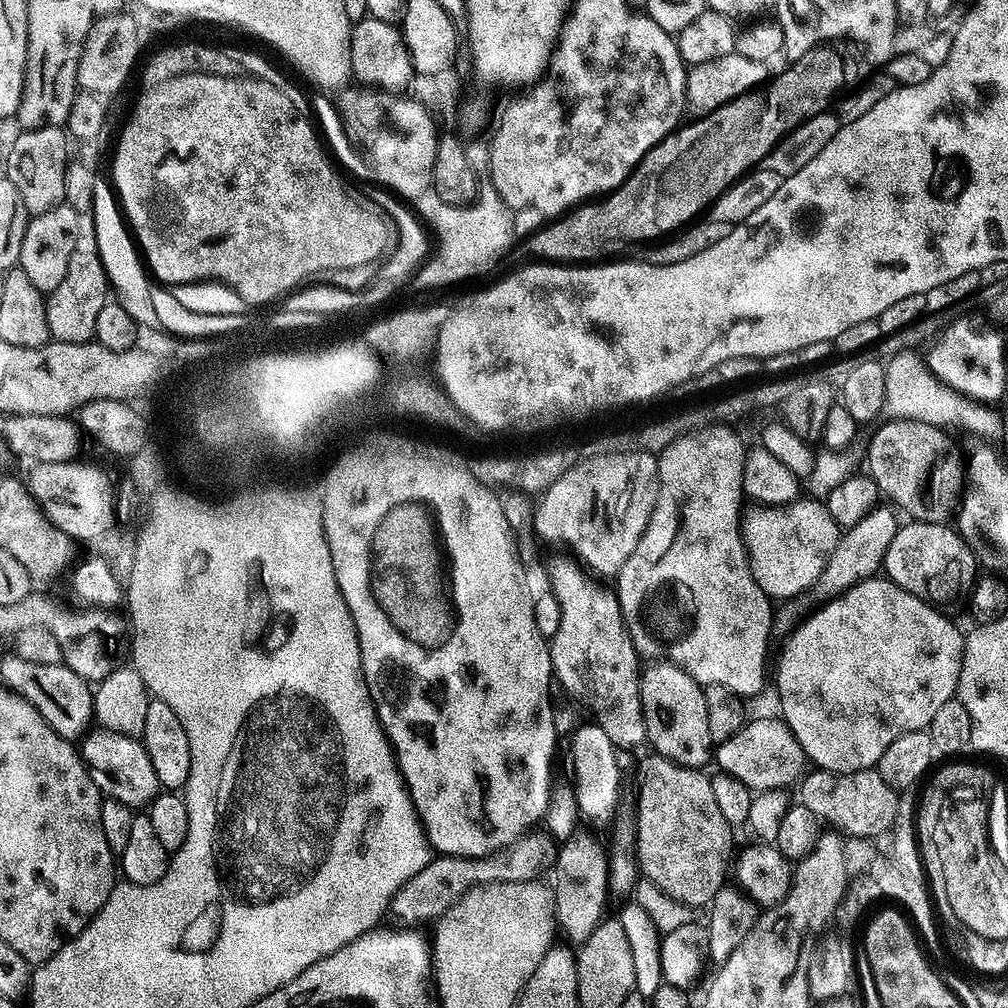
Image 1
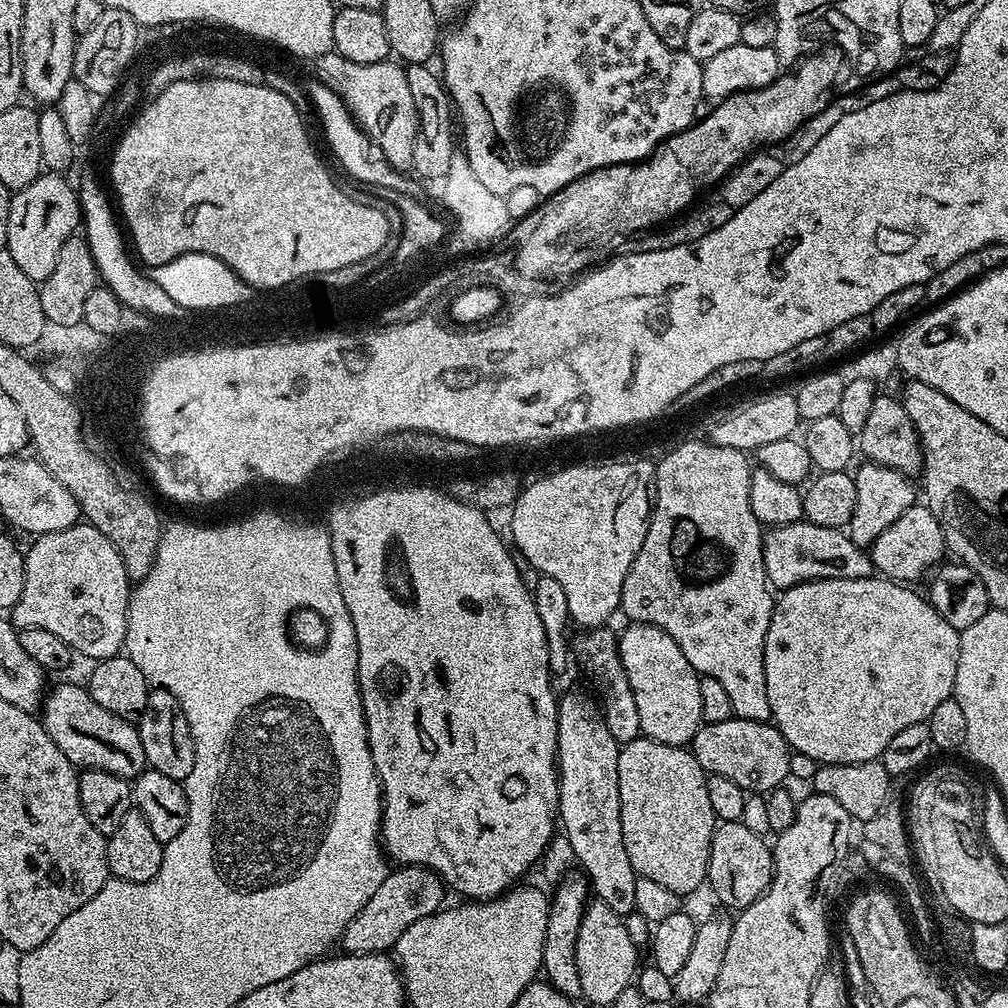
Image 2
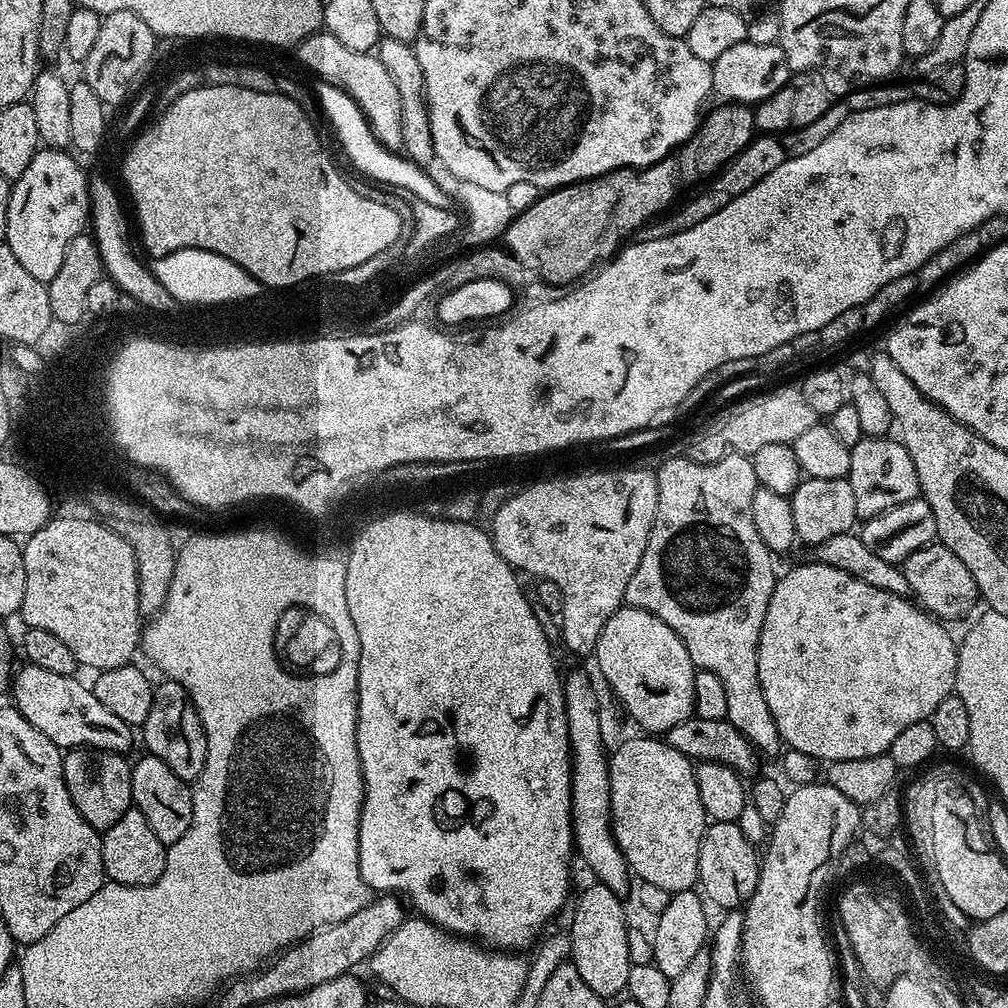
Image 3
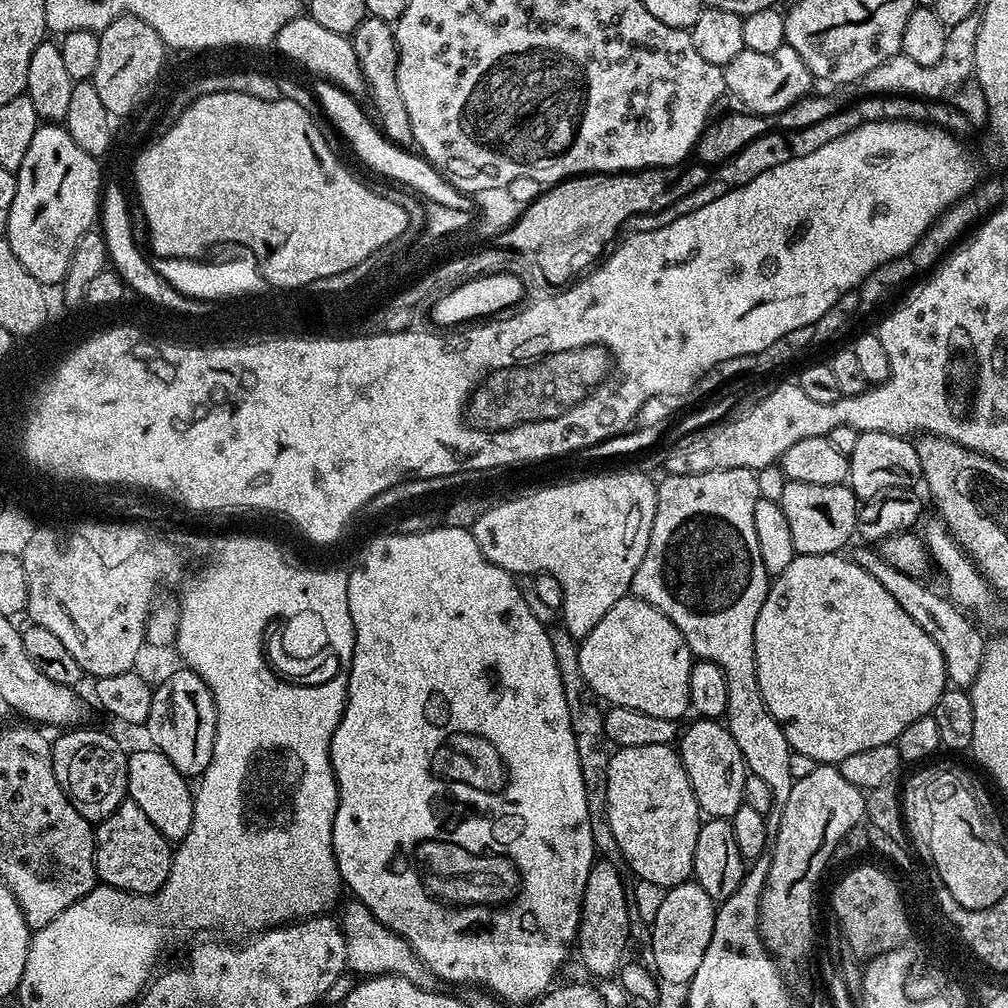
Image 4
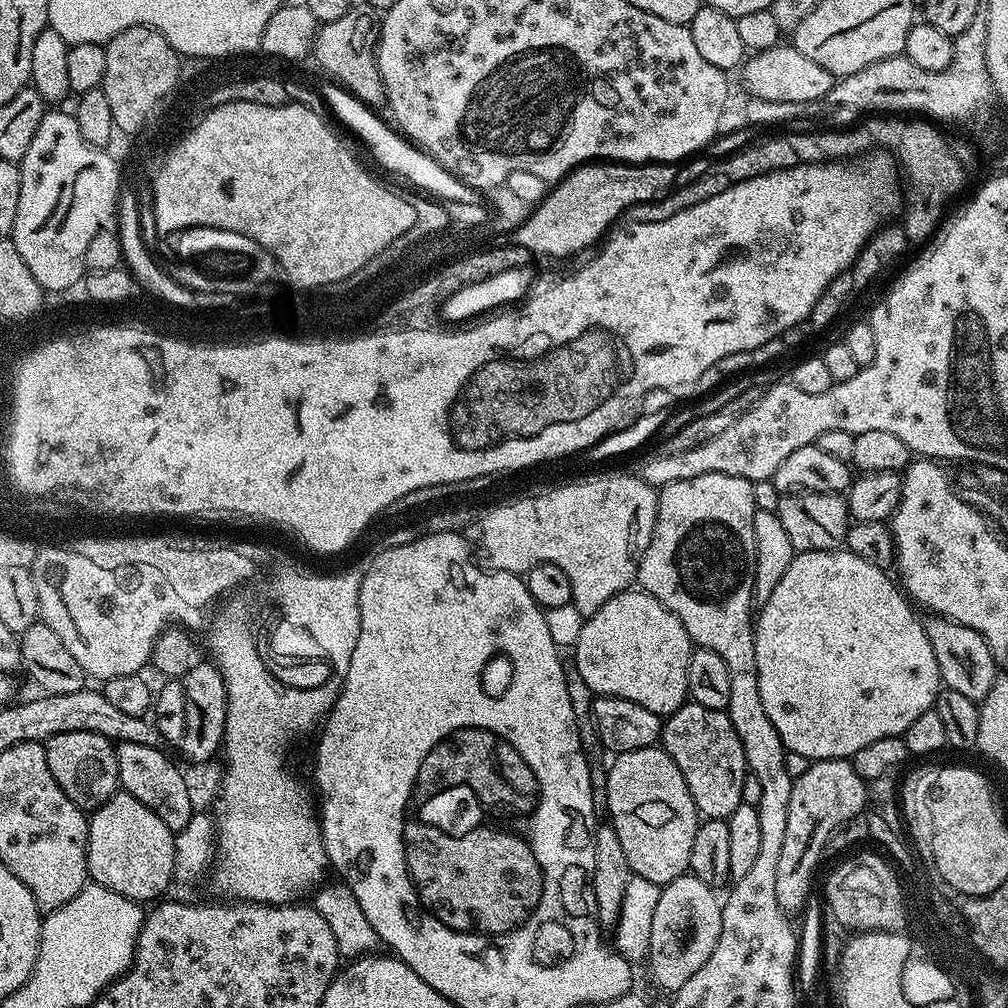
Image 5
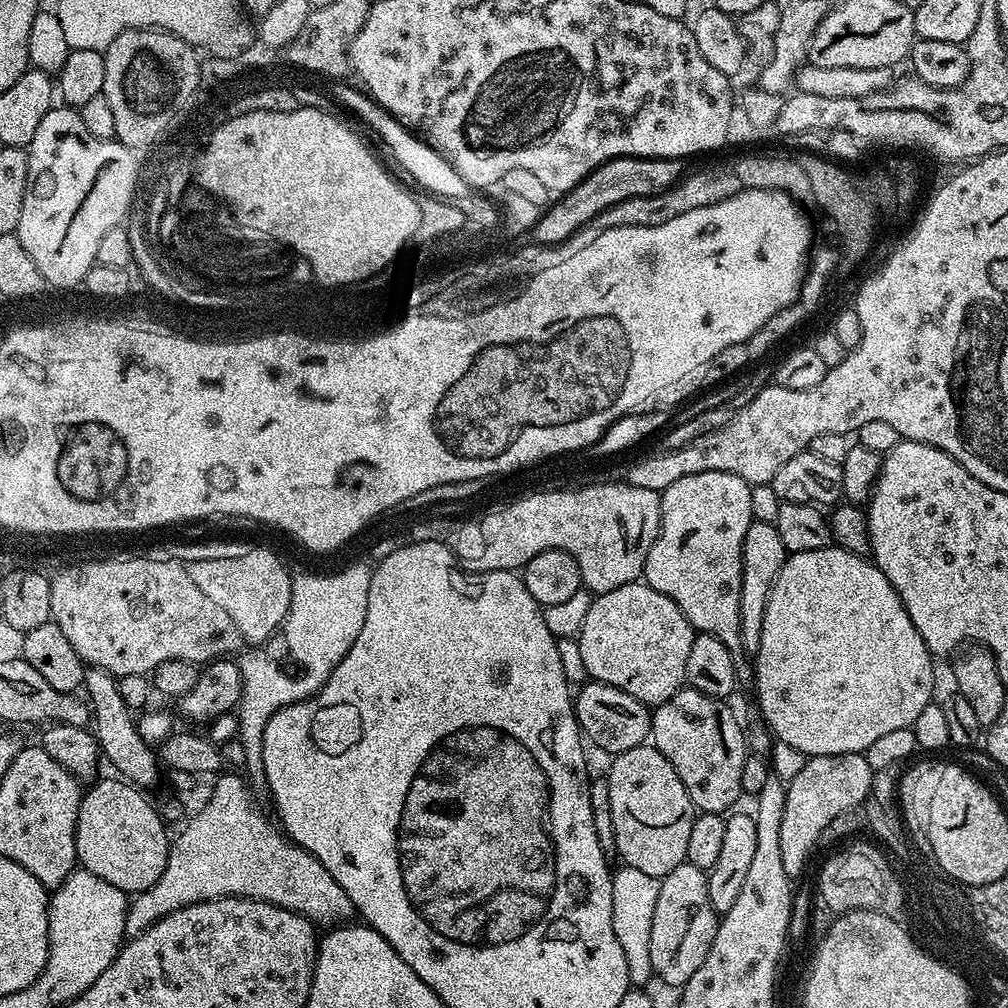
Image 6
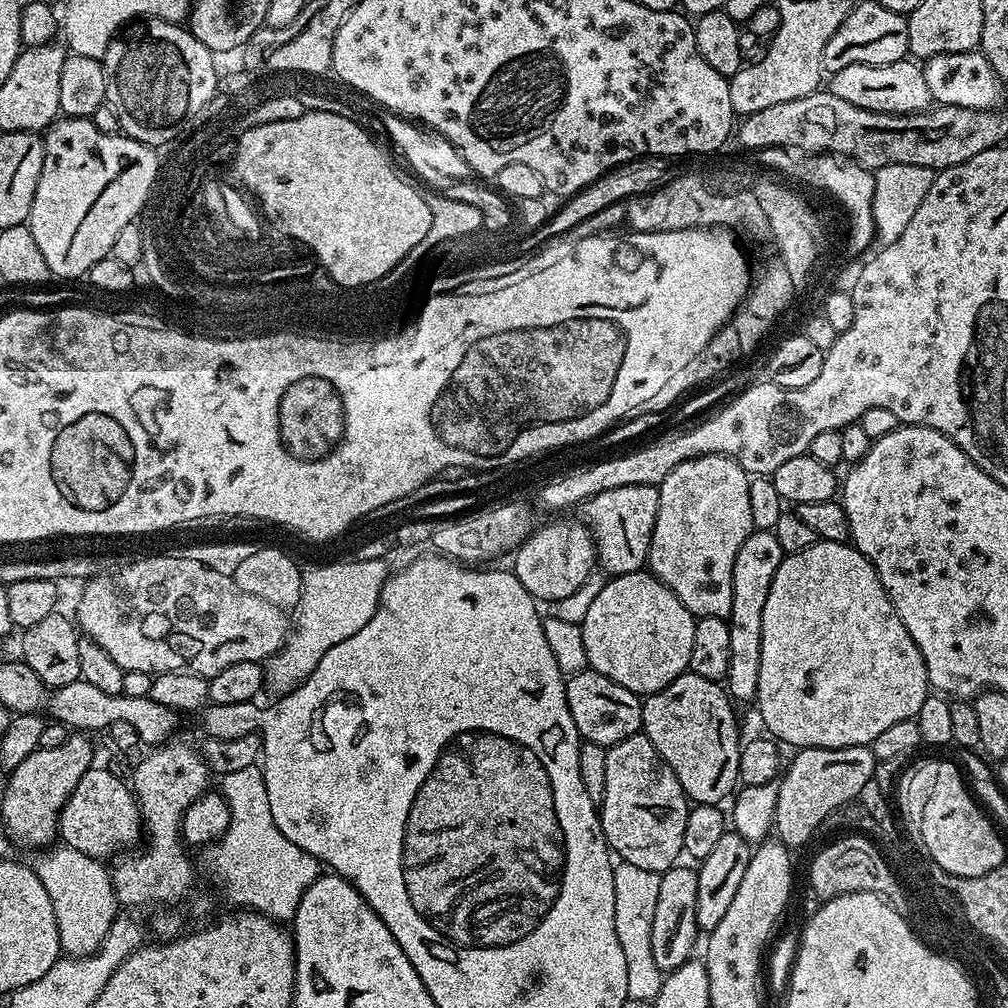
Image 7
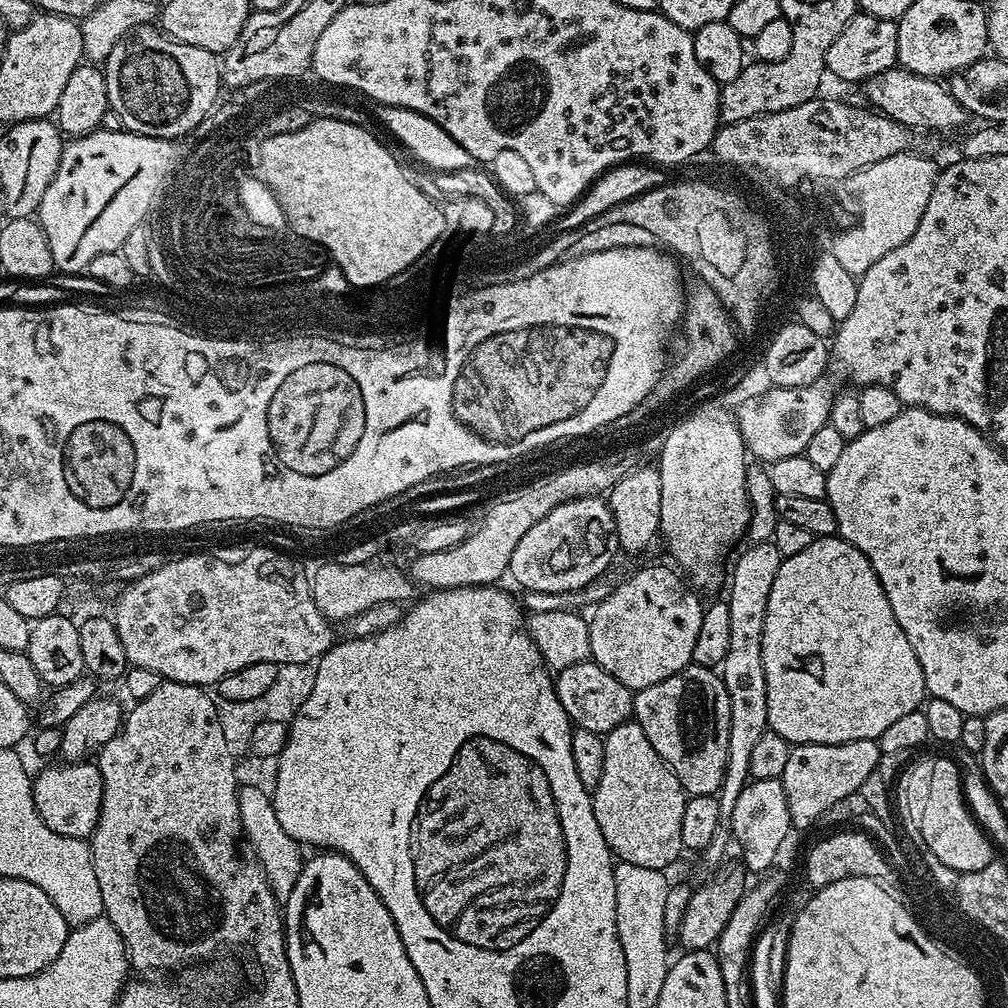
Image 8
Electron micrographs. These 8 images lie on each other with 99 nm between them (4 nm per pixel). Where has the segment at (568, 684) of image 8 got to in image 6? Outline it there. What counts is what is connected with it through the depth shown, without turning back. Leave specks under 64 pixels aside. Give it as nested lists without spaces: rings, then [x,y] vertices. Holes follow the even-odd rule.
[[[595,682],[581,683],[578,691],[574,696],[576,721],[580,723],[581,733],[589,741],[592,739],[602,751],[615,754],[634,750],[634,746],[645,743],[651,737],[652,712],[649,705],[638,702],[638,698],[630,698],[630,694],[614,686]]]

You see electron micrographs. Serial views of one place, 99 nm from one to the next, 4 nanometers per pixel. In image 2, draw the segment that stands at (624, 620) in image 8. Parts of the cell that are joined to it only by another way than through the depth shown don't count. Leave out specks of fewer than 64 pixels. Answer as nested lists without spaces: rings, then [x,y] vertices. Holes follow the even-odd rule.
[[[629,623],[627,627],[628,629],[624,633],[622,631],[619,633],[618,643],[622,666],[626,670],[626,678],[630,682],[630,690],[634,694],[634,706],[638,706],[641,733],[647,739],[657,740],[670,746],[683,748],[691,745],[697,730],[704,723],[700,673],[694,670],[694,666],[690,666],[690,662],[686,662],[686,654],[682,654],[678,642],[674,642],[674,638],[670,638],[670,634],[649,624]]]

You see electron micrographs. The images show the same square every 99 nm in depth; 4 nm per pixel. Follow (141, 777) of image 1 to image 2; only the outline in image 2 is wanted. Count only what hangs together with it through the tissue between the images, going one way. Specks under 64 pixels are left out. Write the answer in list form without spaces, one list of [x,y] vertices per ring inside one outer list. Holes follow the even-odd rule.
[[[60,684],[49,691],[42,700],[42,723],[46,734],[66,754],[66,758],[77,769],[97,768],[123,780],[131,781],[145,771],[146,761],[142,750],[139,727],[131,720],[124,720],[118,714],[98,706],[88,693],[87,687],[76,684]]]

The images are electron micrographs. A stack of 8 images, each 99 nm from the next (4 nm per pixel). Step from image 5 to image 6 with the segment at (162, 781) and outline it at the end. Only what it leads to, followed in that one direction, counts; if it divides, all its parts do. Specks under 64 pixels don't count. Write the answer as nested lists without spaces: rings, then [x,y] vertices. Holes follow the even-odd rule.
[[[89,667],[84,673],[82,692],[90,701],[91,717],[94,719],[94,726],[96,724],[96,743],[100,746],[103,759],[112,763],[112,768],[116,771],[113,773],[141,790],[154,787],[160,780],[162,765],[153,745],[144,741],[139,734],[133,709],[128,708],[126,702],[122,702],[117,677],[111,676],[101,668]]]

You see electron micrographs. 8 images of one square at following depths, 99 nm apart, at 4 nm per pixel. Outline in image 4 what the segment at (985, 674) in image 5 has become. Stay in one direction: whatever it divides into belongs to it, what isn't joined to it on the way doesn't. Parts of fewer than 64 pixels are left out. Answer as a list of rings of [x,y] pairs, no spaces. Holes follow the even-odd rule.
[[[853,547],[851,549],[851,559],[855,560],[858,566],[862,566],[862,570],[866,570],[866,574],[870,574],[870,578],[878,578],[878,582],[882,582],[882,586],[886,586],[886,590],[890,590],[890,594],[894,594],[894,602],[898,602],[898,606],[902,606],[902,610],[906,610],[906,614],[910,614],[910,618],[914,618],[914,622],[918,622],[918,626],[922,626],[922,630],[926,630],[926,634],[930,634],[930,638],[934,638],[934,646],[938,646],[938,650],[942,650],[948,684],[961,690],[971,689],[974,678],[978,678],[978,670],[982,666],[986,636],[983,636],[971,624],[973,621],[957,608],[947,595],[927,588],[921,577],[902,574],[902,570],[894,570],[894,566],[890,566],[890,562],[886,562],[880,557],[879,551],[872,549],[871,552],[868,549],[871,547],[860,547],[864,548]]]

